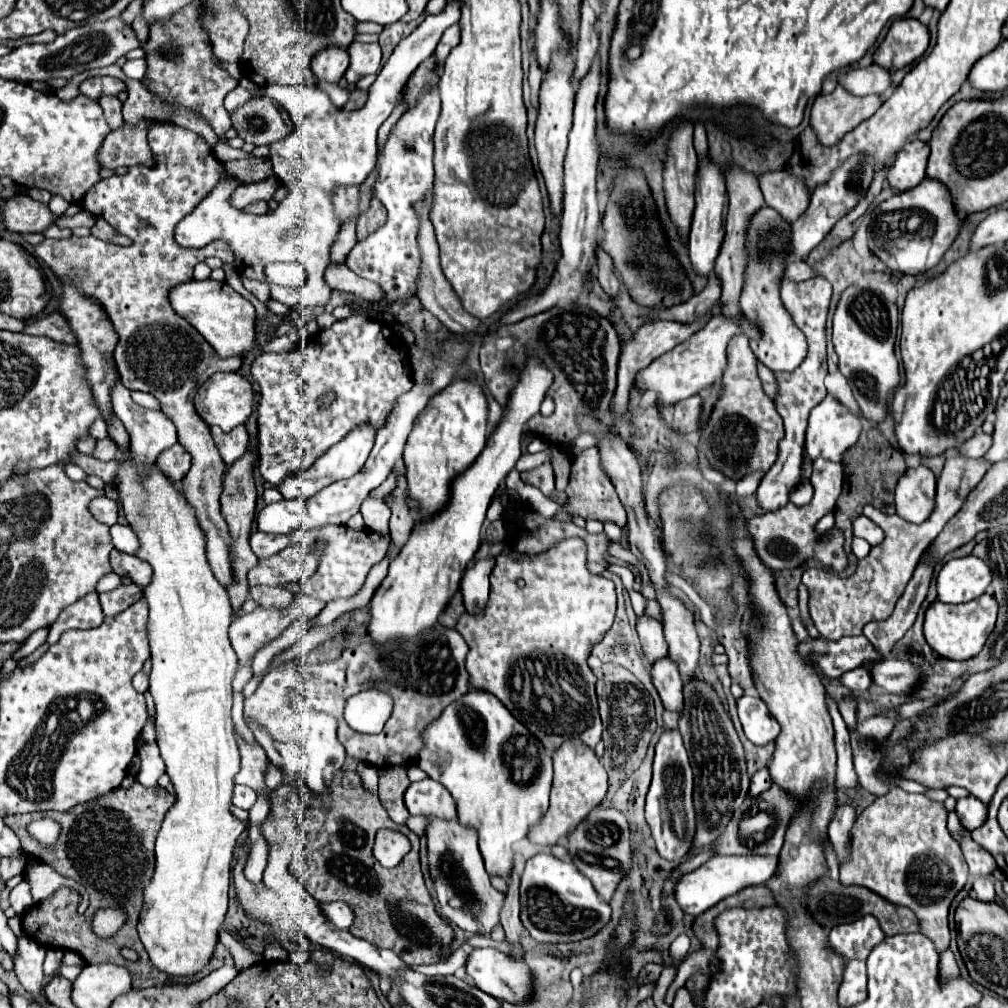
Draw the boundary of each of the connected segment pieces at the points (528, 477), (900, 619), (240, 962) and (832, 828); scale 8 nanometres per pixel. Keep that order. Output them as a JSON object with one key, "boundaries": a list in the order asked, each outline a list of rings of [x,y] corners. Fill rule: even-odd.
{"boundaries":[[[[544,462],[544,464],[536,466],[534,470],[524,472],[522,480],[532,486],[538,486],[544,496],[550,496],[550,492],[554,490],[554,472],[552,472],[550,462]]],[[[922,556],[912,574],[912,580],[906,586],[906,592],[896,604],[894,614],[884,622],[870,622],[864,626],[864,636],[872,642],[872,646],[876,646],[876,650],[884,658],[890,654],[896,640],[900,640],[906,634],[906,630],[912,628],[920,604],[926,598],[932,574],[934,574],[932,562],[926,562],[926,556]]],[[[220,932],[220,942],[228,948],[228,952],[230,952],[232,960],[234,960],[234,964],[236,964],[236,968],[238,968],[238,973],[264,960],[260,954],[254,954],[252,950],[248,950],[248,948],[242,946],[240,942],[236,942],[228,932]]],[[[838,804],[830,824],[828,824],[828,836],[836,848],[838,862],[844,862],[848,858],[848,842],[850,842],[850,830],[856,822],[856,808],[854,804]]]]}

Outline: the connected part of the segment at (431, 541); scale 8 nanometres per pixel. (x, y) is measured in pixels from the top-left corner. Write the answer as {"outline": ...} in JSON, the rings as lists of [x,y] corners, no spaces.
{"outline":[[[528,358],[526,366],[518,374],[518,382],[508,396],[508,406],[480,456],[474,460],[466,472],[458,474],[450,484],[450,500],[446,510],[434,514],[434,518],[422,518],[414,524],[414,530],[400,550],[400,554],[390,562],[390,572],[376,590],[370,606],[372,620],[368,624],[368,636],[372,642],[386,642],[400,636],[414,636],[438,622],[438,616],[446,608],[448,600],[458,590],[460,578],[482,542],[482,522],[486,510],[506,474],[514,468],[520,458],[520,442],[524,434],[524,424],[540,412],[540,404],[550,388],[554,374],[538,360]]]}

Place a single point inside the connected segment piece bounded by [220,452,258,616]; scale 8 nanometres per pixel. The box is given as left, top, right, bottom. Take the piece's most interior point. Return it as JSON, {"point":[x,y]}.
{"point":[238,497]}

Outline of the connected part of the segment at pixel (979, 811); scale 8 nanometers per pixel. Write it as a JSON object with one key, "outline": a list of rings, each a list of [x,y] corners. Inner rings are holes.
{"outline":[[[970,794],[966,798],[958,798],[956,814],[958,814],[962,826],[966,826],[968,830],[974,830],[974,828],[982,826],[982,822],[986,820],[988,808],[984,802],[980,802],[976,796]]]}

